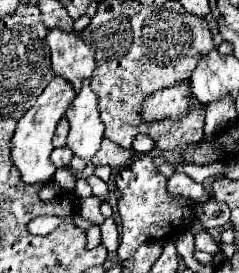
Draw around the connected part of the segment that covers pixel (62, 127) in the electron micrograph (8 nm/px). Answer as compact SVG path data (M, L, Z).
M62 117L56 127L56 133L54 133L54 147L64 147L66 135L68 135L68 121L66 121L66 117Z

